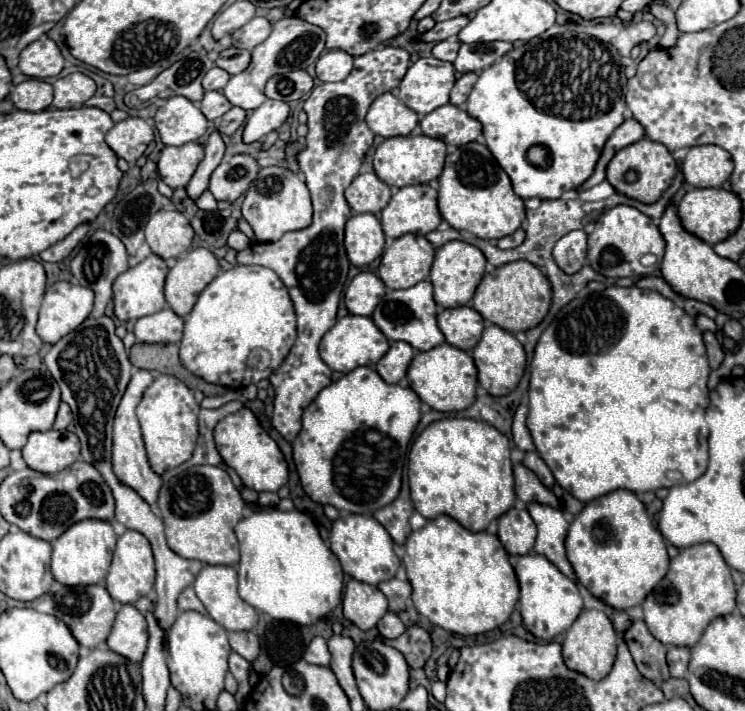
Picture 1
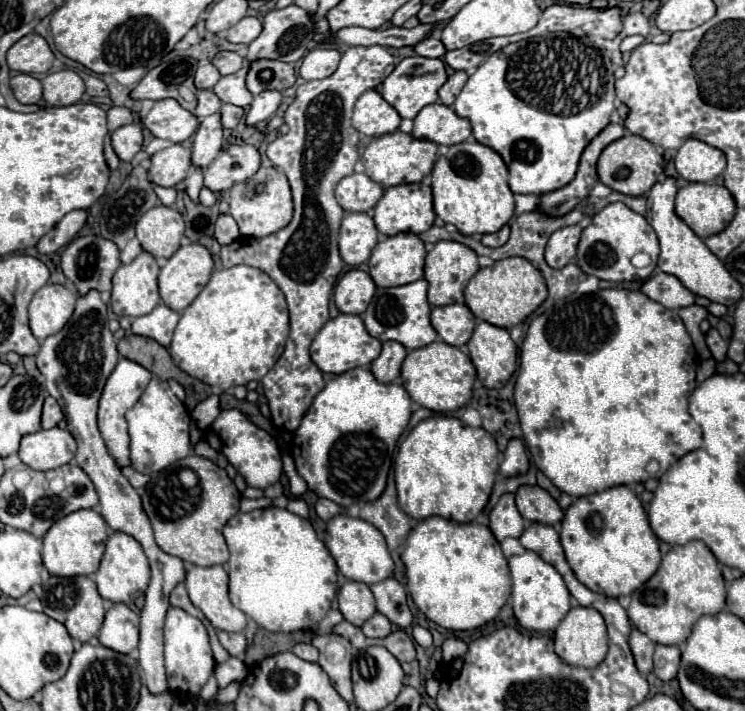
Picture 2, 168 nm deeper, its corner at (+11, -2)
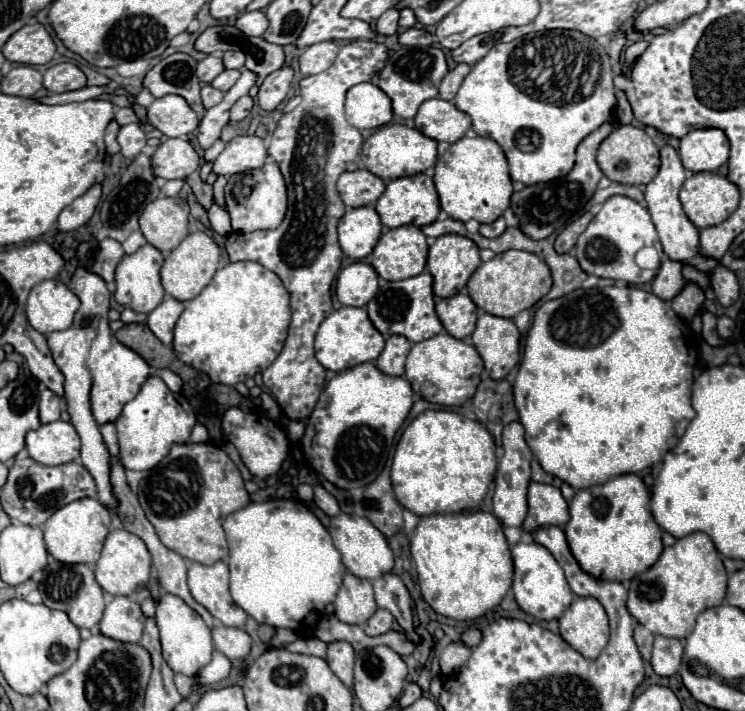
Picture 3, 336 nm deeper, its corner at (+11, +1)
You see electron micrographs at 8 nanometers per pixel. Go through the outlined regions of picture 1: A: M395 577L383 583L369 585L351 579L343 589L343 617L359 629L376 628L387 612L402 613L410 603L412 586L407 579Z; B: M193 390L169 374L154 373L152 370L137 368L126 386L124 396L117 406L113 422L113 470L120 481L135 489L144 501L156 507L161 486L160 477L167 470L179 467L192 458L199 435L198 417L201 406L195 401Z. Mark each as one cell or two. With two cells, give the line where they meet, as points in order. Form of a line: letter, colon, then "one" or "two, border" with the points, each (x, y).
A: two, border (377, 586), (388, 602), (389, 611)
B: two, border (155, 373), (154, 379), (145, 389), (135, 412), (148, 464), (160, 475)

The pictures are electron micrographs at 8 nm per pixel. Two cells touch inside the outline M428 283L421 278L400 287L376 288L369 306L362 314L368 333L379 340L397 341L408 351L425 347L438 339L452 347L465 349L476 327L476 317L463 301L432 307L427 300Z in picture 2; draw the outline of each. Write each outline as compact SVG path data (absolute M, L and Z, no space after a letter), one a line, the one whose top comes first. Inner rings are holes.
M425 278L400 287L376 288L375 295L362 314L362 320L368 333L379 342L397 341L408 351L437 341L439 339L437 331L430 323L430 313L433 307L427 300L427 293L428 283Z
M463 301L432 308L430 323L438 338L452 347L465 349L476 327L476 317Z

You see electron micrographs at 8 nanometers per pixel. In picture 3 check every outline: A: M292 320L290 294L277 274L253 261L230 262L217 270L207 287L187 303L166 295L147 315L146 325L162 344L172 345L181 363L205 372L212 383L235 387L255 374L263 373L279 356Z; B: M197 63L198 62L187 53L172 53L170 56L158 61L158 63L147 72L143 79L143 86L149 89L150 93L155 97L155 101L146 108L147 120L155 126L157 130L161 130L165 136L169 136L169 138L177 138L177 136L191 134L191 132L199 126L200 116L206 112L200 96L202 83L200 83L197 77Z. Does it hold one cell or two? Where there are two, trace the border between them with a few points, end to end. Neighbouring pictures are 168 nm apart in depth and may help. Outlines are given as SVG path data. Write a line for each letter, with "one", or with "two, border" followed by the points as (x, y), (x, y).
A: two, border (185, 303), (174, 325), (172, 344)
B: two, border (155, 99), (168, 93), (176, 93), (199, 116)

